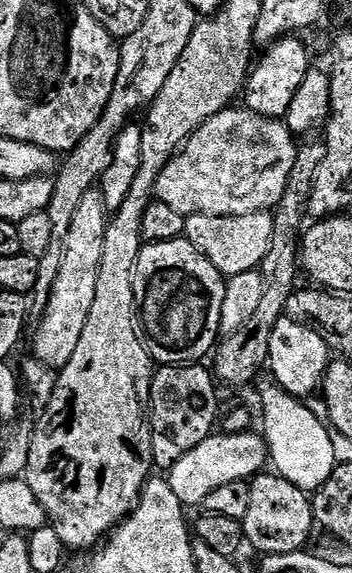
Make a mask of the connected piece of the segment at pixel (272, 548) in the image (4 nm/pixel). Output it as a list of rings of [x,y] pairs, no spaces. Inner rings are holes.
[[[261,472],[249,479],[248,512],[240,519],[248,546],[259,550],[259,555],[297,554],[316,530],[314,503],[311,495],[275,472]]]

